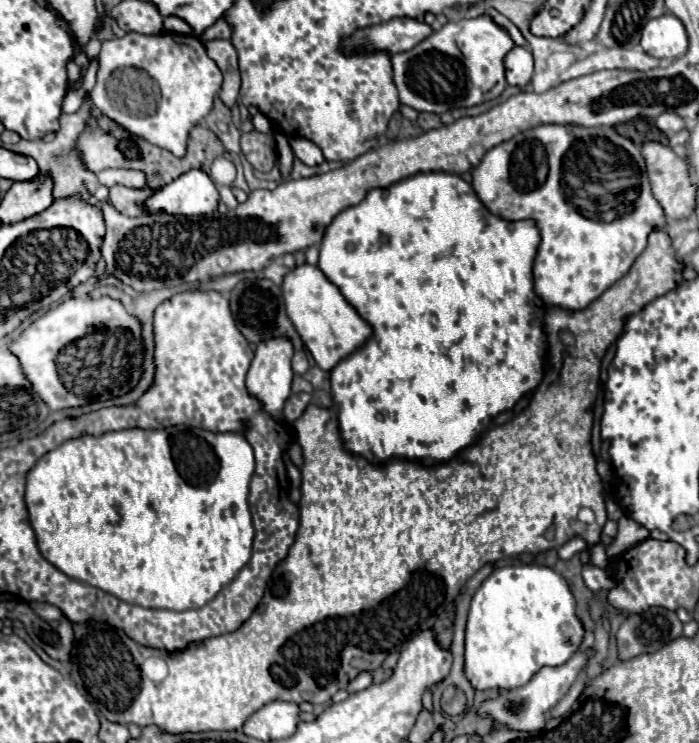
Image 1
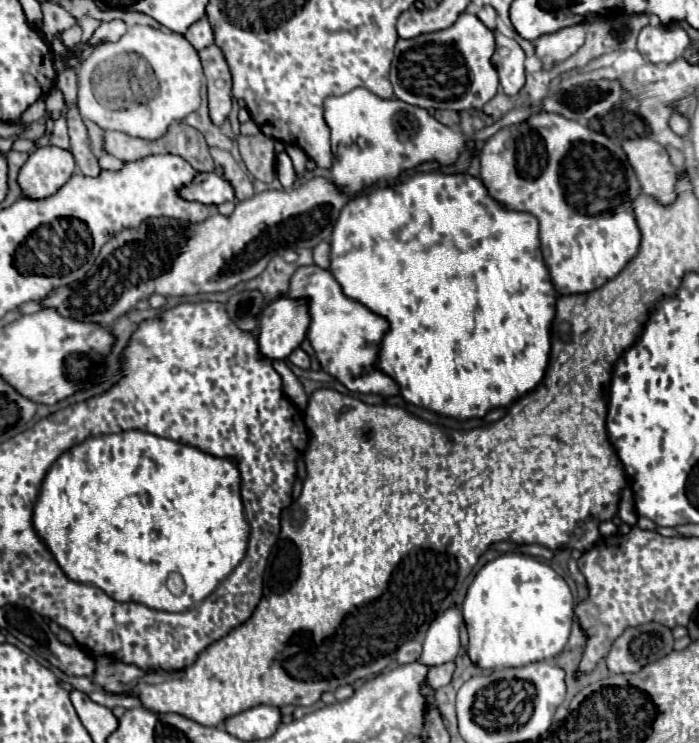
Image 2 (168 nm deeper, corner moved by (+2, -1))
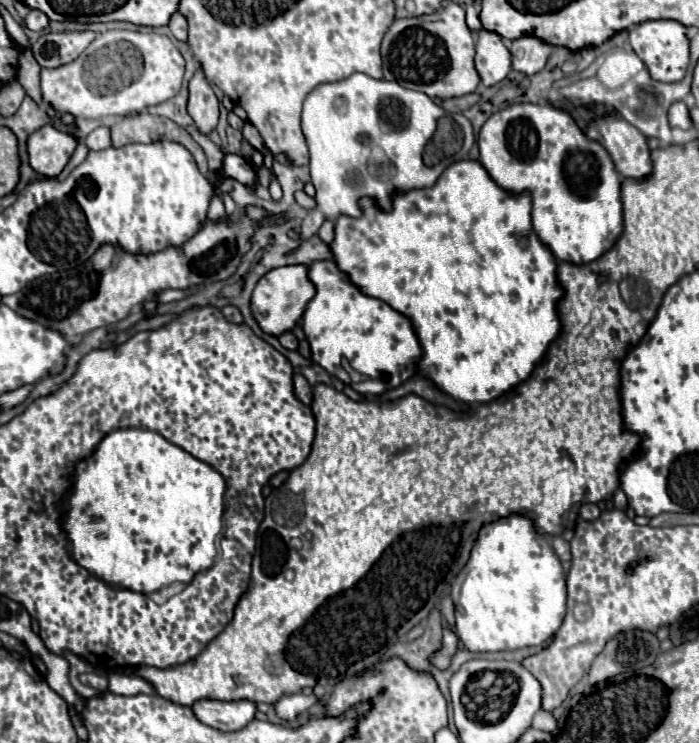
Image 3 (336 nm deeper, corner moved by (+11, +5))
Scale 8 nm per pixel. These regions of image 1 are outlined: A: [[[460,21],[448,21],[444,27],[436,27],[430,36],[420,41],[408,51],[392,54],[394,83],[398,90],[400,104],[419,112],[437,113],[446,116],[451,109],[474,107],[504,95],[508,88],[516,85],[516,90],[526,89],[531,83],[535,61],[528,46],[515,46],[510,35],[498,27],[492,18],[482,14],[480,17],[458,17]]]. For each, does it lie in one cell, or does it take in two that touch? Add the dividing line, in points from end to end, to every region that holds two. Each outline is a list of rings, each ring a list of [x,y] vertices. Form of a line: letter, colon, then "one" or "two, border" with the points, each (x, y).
A: two, border (514, 46), (503, 57), (504, 76), (508, 87)

